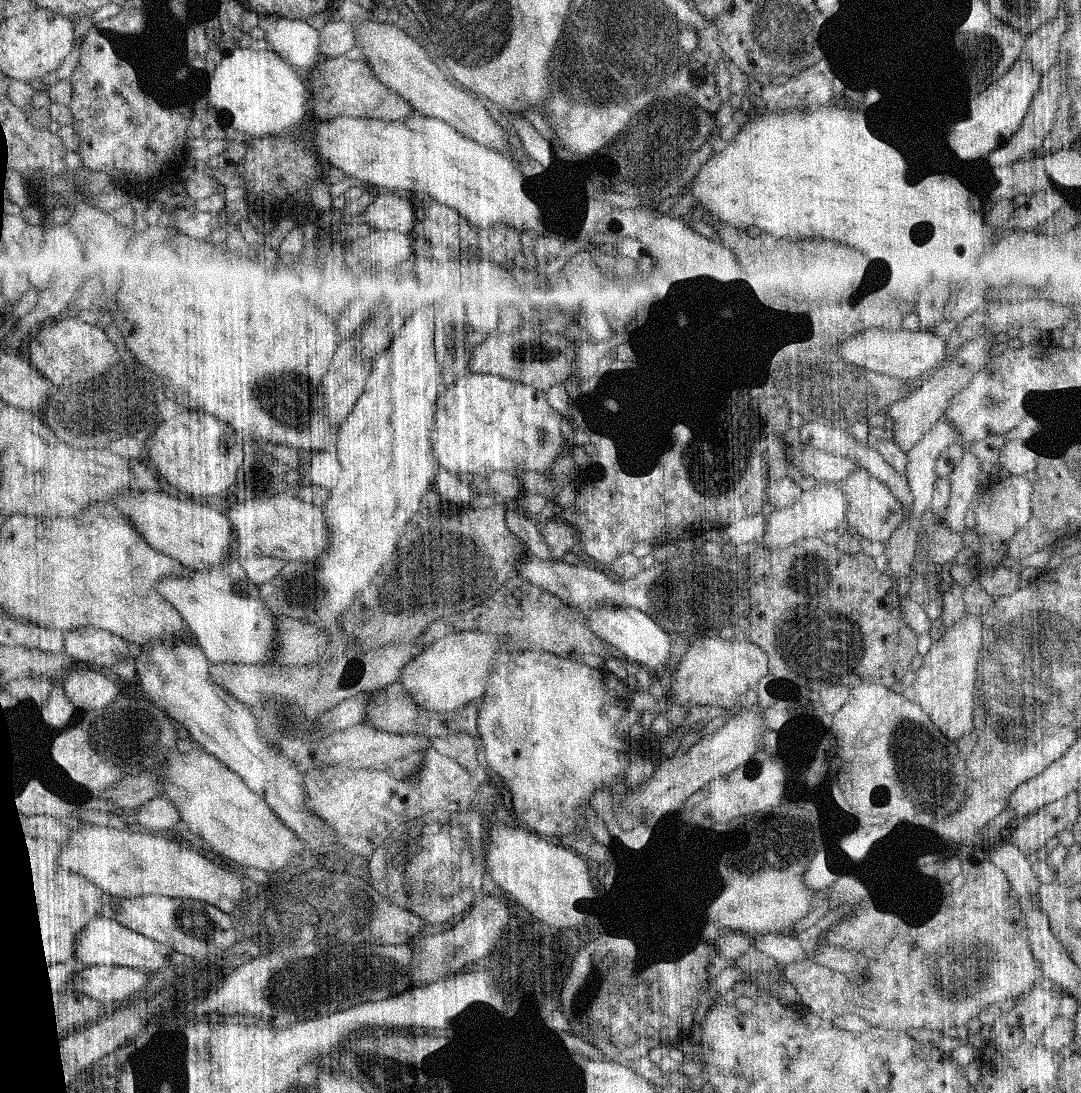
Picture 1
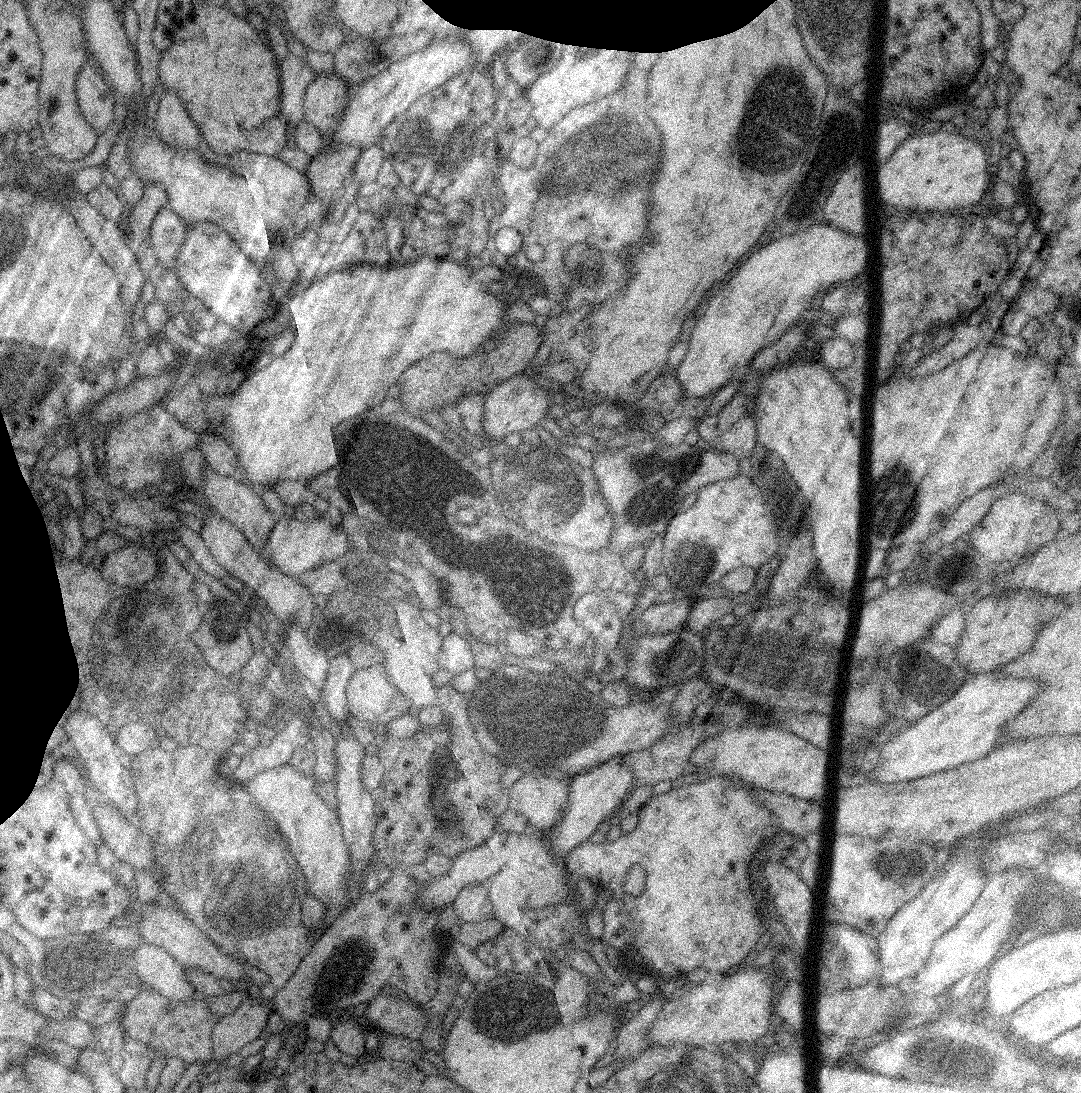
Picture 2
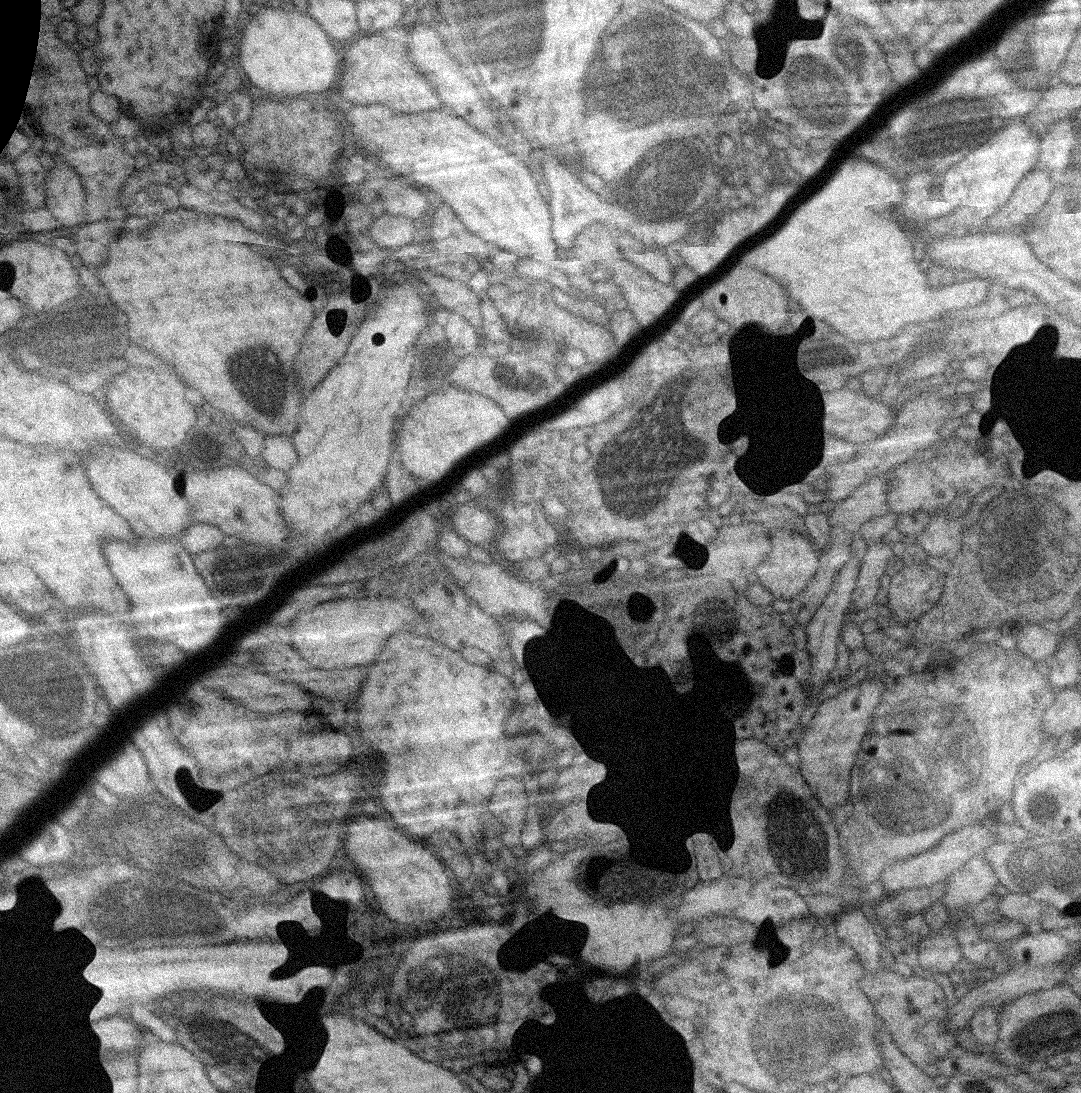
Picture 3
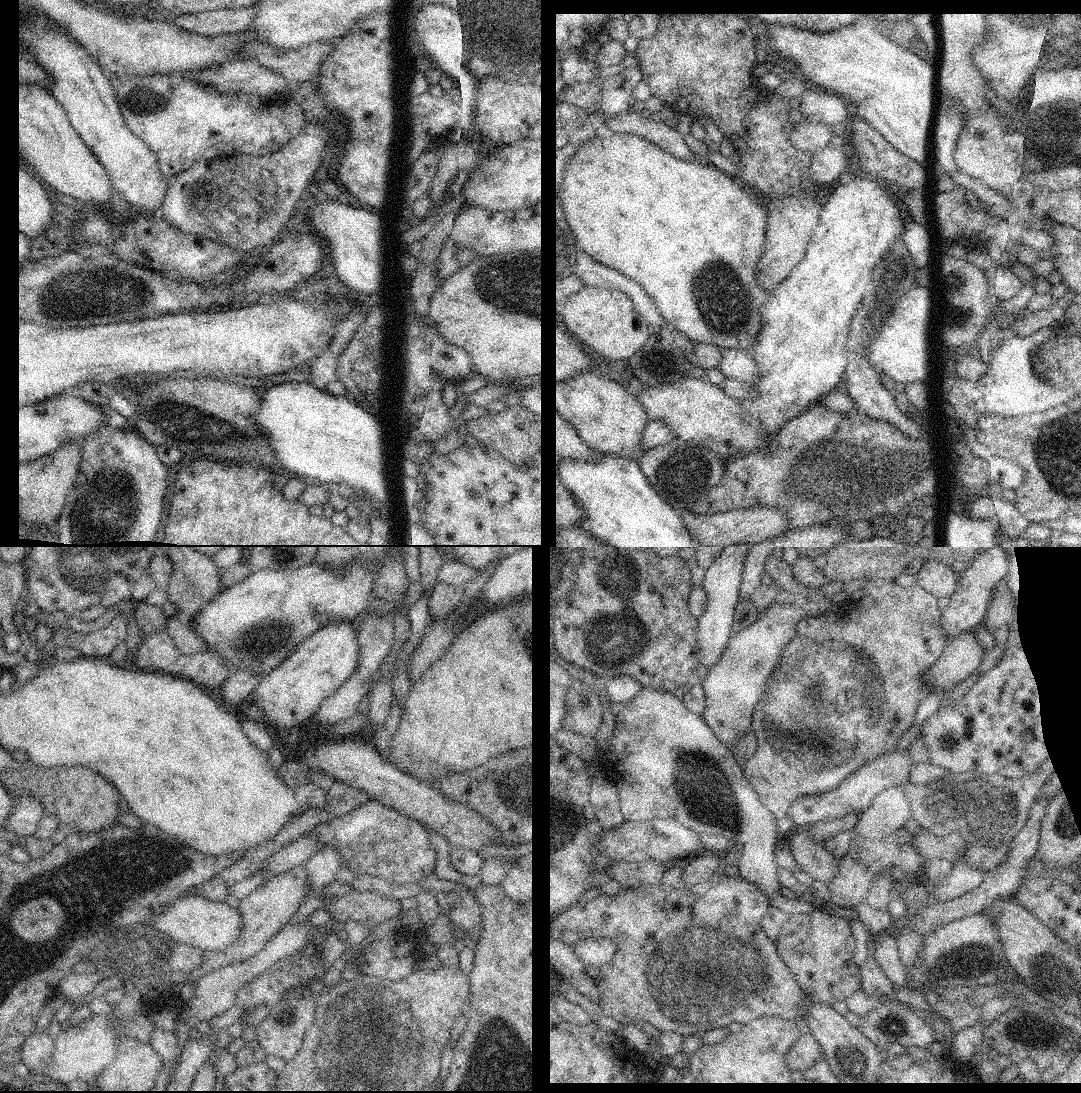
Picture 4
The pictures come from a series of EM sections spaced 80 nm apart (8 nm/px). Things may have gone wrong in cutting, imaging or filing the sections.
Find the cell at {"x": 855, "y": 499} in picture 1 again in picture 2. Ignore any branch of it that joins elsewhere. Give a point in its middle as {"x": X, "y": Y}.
{"x": 371, "y": 697}

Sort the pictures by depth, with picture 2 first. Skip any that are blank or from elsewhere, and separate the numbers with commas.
2, 4, 3, 1

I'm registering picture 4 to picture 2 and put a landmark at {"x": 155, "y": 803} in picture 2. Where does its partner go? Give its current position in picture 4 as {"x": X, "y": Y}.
{"x": 914, "y": 640}

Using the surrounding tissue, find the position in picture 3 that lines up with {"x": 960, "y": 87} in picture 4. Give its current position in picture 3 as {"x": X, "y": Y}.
{"x": 580, "y": 177}

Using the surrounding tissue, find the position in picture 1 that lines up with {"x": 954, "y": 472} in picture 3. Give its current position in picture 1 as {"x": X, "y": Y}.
{"x": 1022, "y": 386}

